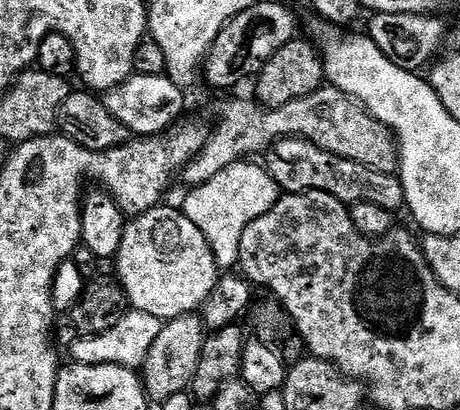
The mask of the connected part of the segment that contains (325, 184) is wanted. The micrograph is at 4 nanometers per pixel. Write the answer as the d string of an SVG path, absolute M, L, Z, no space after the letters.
M286 137L276 142L275 145L271 146L267 150L266 158L268 157L268 161L266 160L266 168L273 177L276 182L280 185L281 190L285 194L289 193L308 193L312 189L314 191L322 191L323 193L329 193L330 195L334 195L339 201L343 201L345 203L353 203L352 201L365 201L368 205L377 205L380 209L401 209L405 208L404 204L404 188L402 187L402 183L400 182L399 176L396 173L383 173L382 171L374 171L370 167L366 167L365 165L359 165L356 161L351 161L350 159L346 159L345 157L339 157L338 155L334 155L330 151L326 151L325 149L319 149L314 143L310 143L309 141L303 141L301 137Z

